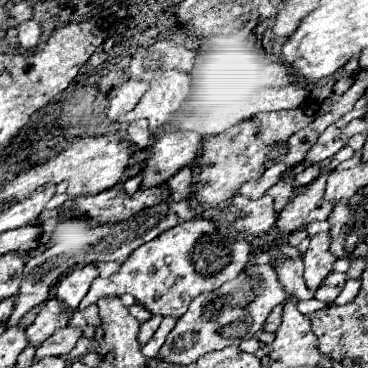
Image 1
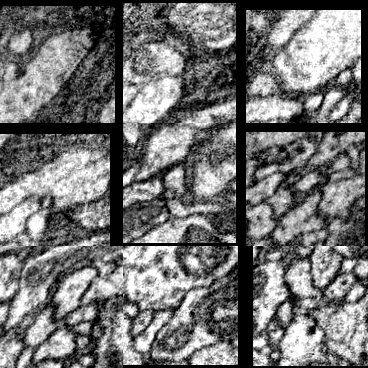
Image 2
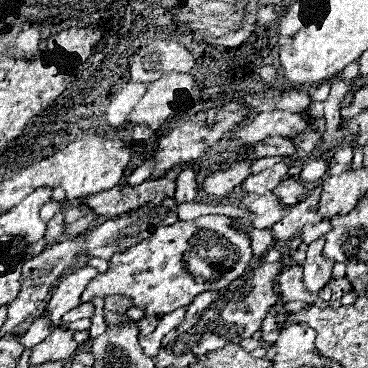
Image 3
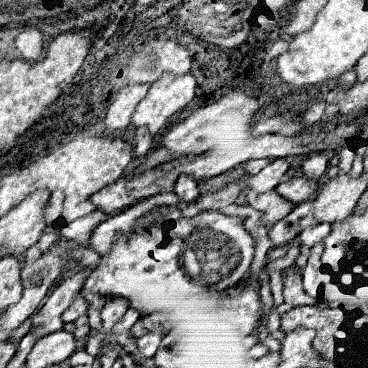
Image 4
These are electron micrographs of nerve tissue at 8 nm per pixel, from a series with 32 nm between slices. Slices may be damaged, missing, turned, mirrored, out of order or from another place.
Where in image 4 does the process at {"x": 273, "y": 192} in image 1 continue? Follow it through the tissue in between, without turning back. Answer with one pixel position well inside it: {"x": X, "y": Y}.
{"x": 299, "y": 188}

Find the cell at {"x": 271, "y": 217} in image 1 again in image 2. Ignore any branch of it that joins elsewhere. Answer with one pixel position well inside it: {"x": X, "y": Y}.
{"x": 261, "y": 224}

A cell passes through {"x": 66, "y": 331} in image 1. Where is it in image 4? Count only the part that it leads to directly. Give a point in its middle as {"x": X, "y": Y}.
{"x": 54, "y": 350}

